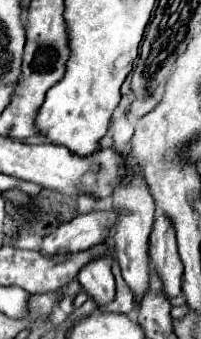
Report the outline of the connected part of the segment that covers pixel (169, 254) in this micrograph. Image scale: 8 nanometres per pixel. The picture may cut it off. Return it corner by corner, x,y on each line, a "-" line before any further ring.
156,212
156,220
152,226
152,234
150,234
150,258
170,298
182,294
184,264
178,254
174,224
164,212

